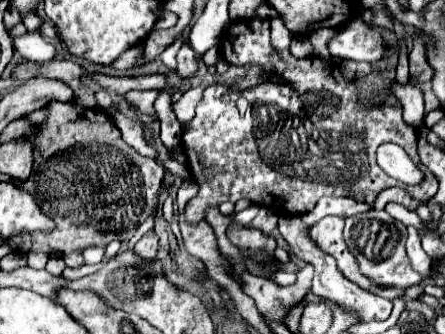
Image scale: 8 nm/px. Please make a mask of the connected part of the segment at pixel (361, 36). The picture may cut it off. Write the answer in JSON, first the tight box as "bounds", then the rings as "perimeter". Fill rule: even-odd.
{"bounds":[328,19,384,63],"perimeter":[[[356,19],[350,21],[344,31],[328,41],[328,51],[332,57],[374,63],[382,59],[384,45],[376,29],[368,27],[362,19]]]}

